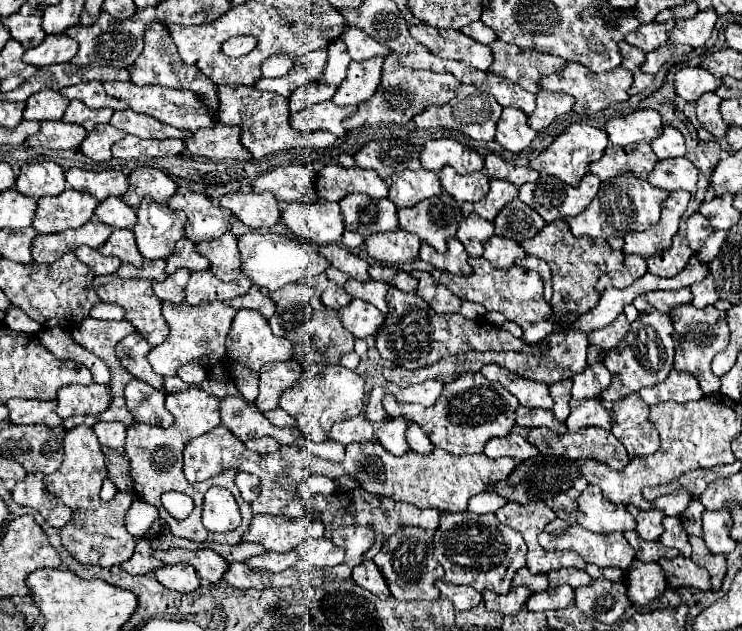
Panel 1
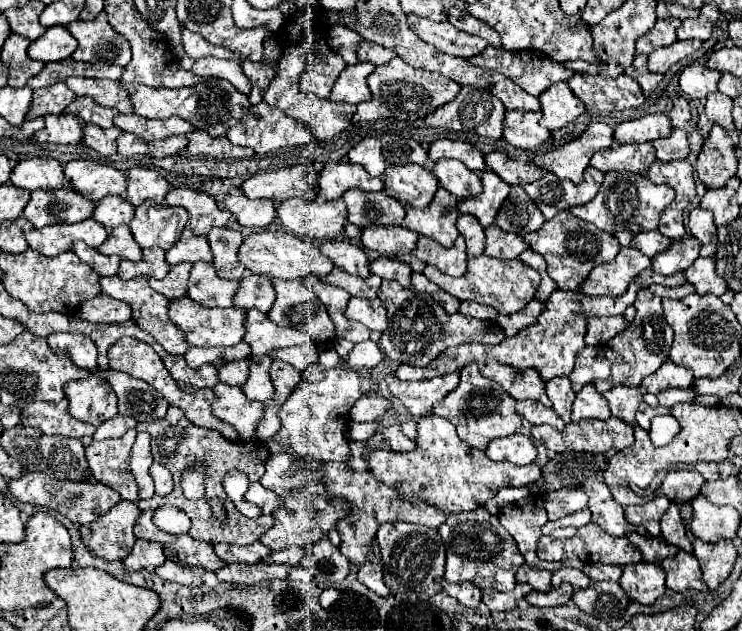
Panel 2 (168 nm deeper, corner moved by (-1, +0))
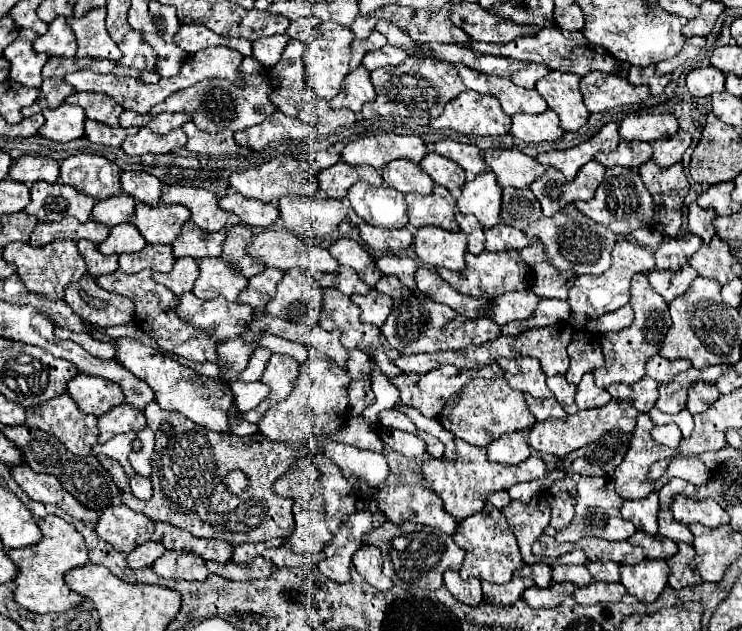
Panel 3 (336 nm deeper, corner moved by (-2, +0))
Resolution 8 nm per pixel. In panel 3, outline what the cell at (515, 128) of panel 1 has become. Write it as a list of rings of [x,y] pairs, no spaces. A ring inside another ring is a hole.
[[[551,109],[539,115],[517,113],[511,119],[513,119],[511,135],[515,135],[517,139],[525,143],[557,141],[559,137],[563,137],[563,129],[559,127],[559,117]]]

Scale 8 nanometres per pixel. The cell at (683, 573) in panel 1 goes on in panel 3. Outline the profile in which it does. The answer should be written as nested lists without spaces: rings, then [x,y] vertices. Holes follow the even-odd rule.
[[[679,543],[679,551],[667,561],[667,565],[669,565],[669,585],[673,589],[683,589],[683,587],[701,583],[701,577],[695,571],[691,571],[691,567],[689,567],[693,555],[695,555],[695,551],[693,551],[691,545]]]

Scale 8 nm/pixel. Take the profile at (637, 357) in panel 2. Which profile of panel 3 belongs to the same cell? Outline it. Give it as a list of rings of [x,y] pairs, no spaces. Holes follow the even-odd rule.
[[[637,273],[631,283],[631,301],[629,305],[635,311],[635,319],[629,327],[613,333],[603,333],[601,347],[603,347],[603,357],[605,365],[595,369],[595,383],[597,387],[609,387],[611,383],[627,383],[633,385],[645,375],[645,363],[659,353],[663,339],[671,327],[671,317],[669,317],[669,305],[657,295],[651,287],[649,281],[643,273]]]

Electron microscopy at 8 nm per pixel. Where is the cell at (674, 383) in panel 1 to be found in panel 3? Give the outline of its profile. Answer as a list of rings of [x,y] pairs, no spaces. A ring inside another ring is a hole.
[[[653,355],[653,357],[649,359],[649,363],[645,363],[647,375],[653,377],[653,379],[657,379],[661,385],[673,381],[673,377],[675,377],[677,373],[687,371],[689,367],[691,367],[689,359],[675,359],[675,361],[669,361],[669,359],[661,357],[661,355]]]

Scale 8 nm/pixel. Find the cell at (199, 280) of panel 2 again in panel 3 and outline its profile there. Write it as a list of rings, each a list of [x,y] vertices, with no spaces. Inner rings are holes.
[[[207,257],[199,261],[199,277],[195,281],[193,293],[199,299],[215,299],[225,297],[229,301],[235,301],[241,289],[247,287],[247,279],[233,269],[231,263],[227,263],[221,257]]]

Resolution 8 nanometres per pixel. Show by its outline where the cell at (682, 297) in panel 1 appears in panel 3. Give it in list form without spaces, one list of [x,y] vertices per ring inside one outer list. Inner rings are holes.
[[[685,265],[679,271],[649,271],[647,275],[651,289],[659,293],[667,303],[683,295],[695,277],[697,271],[691,265]]]

